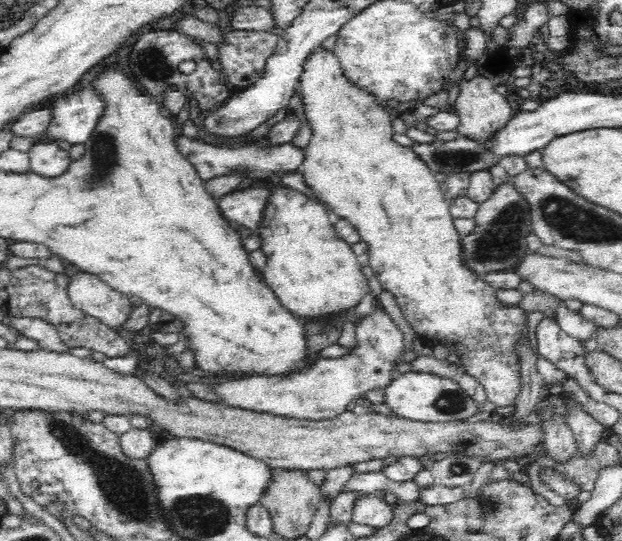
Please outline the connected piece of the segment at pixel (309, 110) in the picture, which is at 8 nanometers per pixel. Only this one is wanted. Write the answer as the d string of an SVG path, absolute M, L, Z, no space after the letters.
M322 44L316 45L307 55L305 61L302 63L302 72L299 78L300 94L302 97L301 111L305 117L308 125L313 131L313 135L310 139L309 144L305 148L306 161L301 167L301 175L303 175L303 183L309 187L309 191L317 198L316 202L322 204L330 215L335 215L341 220L347 221L353 228L356 229L357 234L361 242L367 245L367 265L369 269L373 271L377 281L381 284L383 291L391 293L391 297L395 299L395 305L401 310L401 315L405 319L405 323L409 325L411 333L413 333L414 341L421 341L424 345L433 348L437 345L443 345L448 347L449 353L455 353L455 357L458 359L460 371L465 375L472 377L483 389L488 397L488 401L491 401L495 407L507 407L507 405L515 405L519 395L521 395L521 389L523 388L523 377L521 377L521 354L519 349L525 347L527 337L529 337L529 320L527 315L529 312L522 309L519 304L513 306L507 306L505 303L501 303L496 295L496 289L489 285L484 280L483 274L477 272L477 270L471 268L467 262L465 262L465 248L463 248L462 241L459 231L454 225L454 218L450 215L449 203L440 189L438 182L435 180L435 176L429 172L425 163L421 162L413 151L409 148L397 145L392 140L394 132L391 129L390 121L396 115L393 111L385 108L385 105L379 103L377 99L359 89L350 85L346 81L345 76L342 75L342 69L338 57L335 55L334 50L325 49Z

